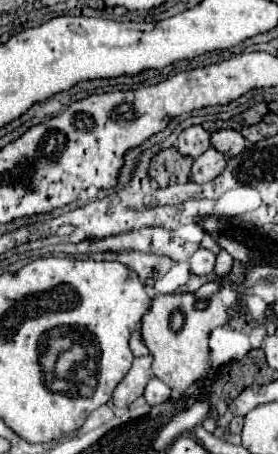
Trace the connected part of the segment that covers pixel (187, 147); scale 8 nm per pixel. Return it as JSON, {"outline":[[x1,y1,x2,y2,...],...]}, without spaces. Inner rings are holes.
{"outline":[[190,126,180,132,176,148,184,156,198,158,200,154,204,154,210,148,210,134,202,126]]}

